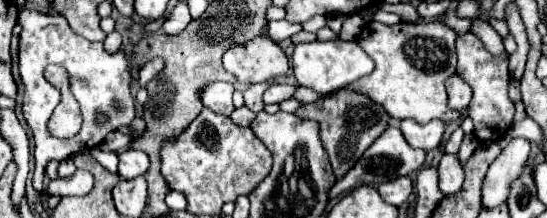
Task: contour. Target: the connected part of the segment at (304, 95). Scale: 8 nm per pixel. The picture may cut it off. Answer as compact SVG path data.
M298 87L296 93L294 93L294 97L296 97L298 101L302 101L302 103L314 103L314 101L318 101L318 99L324 97L324 95L320 95L320 93L312 91L312 89L306 89L306 87Z

